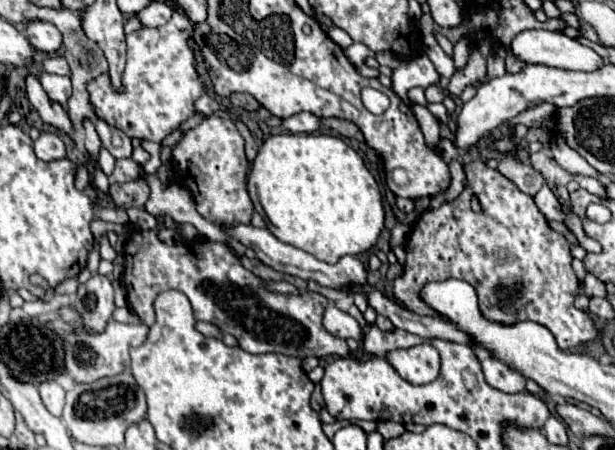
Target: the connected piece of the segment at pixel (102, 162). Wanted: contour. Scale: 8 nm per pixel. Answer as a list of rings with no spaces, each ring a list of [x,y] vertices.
[[[103,147],[100,149],[98,165],[107,175],[110,175],[113,172],[115,166],[115,158]]]

